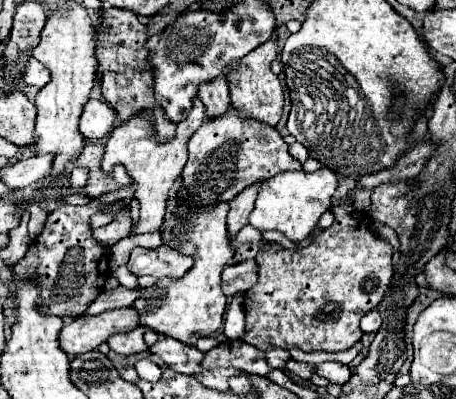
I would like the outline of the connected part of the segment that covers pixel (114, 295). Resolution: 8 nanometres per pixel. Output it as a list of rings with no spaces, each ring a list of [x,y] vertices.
[[[116,287],[110,291],[102,291],[98,299],[88,307],[86,315],[98,315],[108,309],[118,309],[118,307],[130,307],[134,301],[140,297],[140,287],[136,289],[126,289],[126,287]]]

